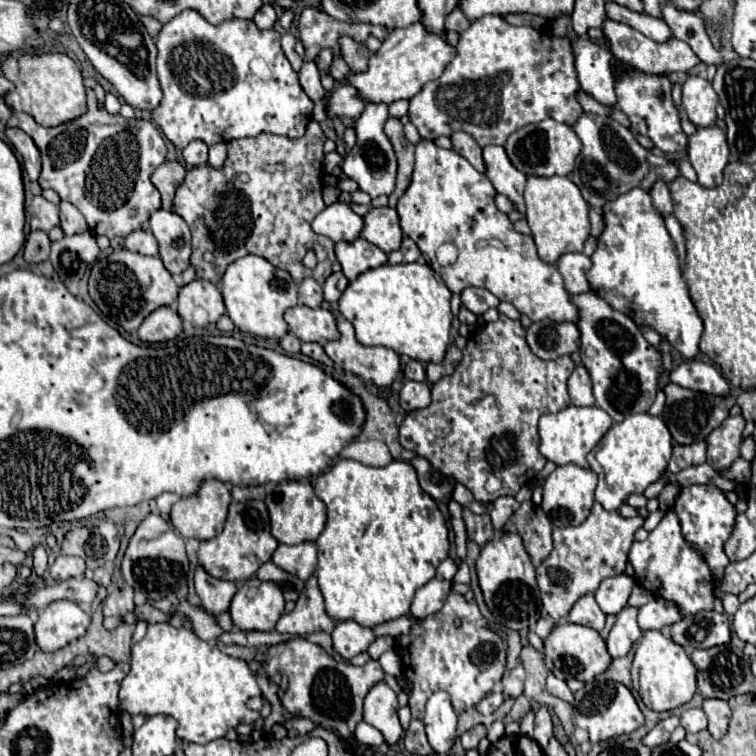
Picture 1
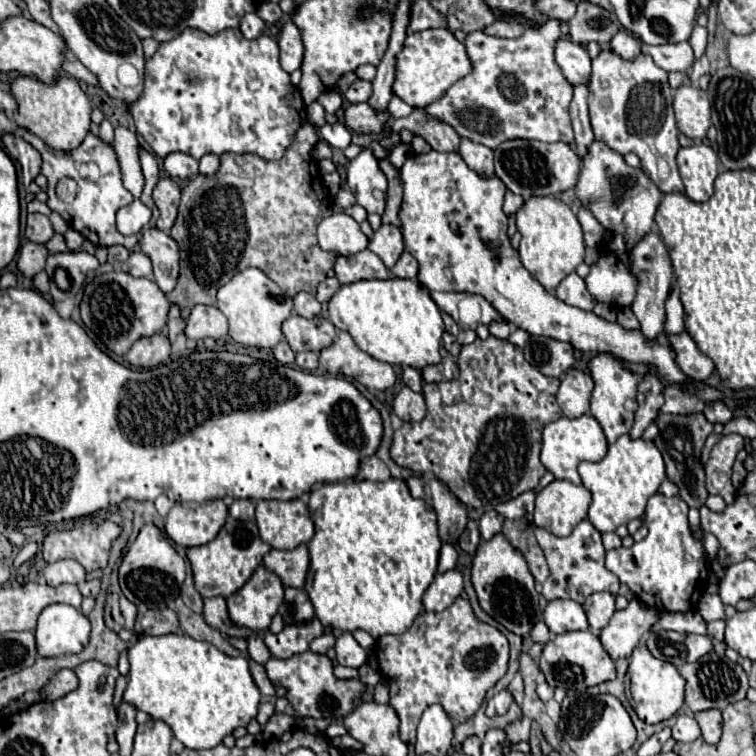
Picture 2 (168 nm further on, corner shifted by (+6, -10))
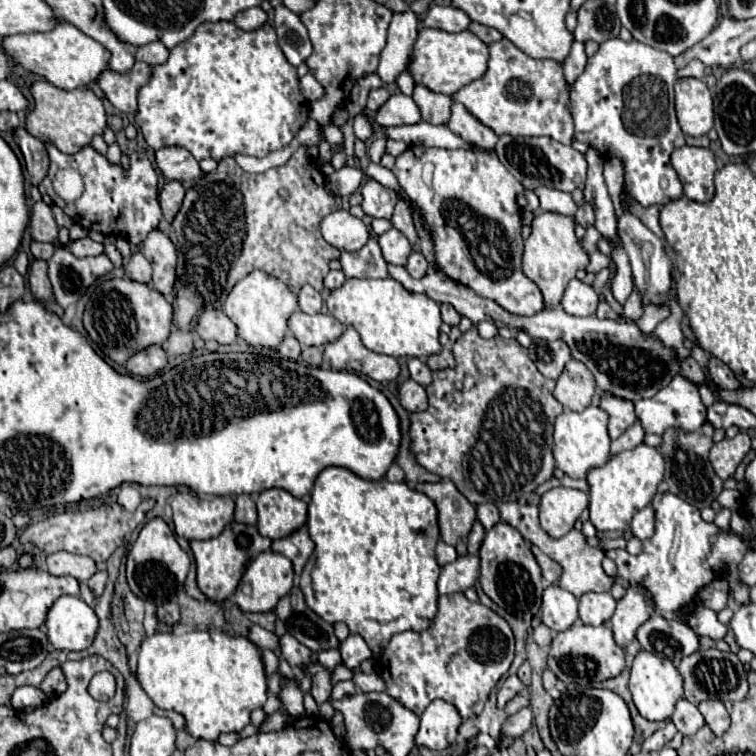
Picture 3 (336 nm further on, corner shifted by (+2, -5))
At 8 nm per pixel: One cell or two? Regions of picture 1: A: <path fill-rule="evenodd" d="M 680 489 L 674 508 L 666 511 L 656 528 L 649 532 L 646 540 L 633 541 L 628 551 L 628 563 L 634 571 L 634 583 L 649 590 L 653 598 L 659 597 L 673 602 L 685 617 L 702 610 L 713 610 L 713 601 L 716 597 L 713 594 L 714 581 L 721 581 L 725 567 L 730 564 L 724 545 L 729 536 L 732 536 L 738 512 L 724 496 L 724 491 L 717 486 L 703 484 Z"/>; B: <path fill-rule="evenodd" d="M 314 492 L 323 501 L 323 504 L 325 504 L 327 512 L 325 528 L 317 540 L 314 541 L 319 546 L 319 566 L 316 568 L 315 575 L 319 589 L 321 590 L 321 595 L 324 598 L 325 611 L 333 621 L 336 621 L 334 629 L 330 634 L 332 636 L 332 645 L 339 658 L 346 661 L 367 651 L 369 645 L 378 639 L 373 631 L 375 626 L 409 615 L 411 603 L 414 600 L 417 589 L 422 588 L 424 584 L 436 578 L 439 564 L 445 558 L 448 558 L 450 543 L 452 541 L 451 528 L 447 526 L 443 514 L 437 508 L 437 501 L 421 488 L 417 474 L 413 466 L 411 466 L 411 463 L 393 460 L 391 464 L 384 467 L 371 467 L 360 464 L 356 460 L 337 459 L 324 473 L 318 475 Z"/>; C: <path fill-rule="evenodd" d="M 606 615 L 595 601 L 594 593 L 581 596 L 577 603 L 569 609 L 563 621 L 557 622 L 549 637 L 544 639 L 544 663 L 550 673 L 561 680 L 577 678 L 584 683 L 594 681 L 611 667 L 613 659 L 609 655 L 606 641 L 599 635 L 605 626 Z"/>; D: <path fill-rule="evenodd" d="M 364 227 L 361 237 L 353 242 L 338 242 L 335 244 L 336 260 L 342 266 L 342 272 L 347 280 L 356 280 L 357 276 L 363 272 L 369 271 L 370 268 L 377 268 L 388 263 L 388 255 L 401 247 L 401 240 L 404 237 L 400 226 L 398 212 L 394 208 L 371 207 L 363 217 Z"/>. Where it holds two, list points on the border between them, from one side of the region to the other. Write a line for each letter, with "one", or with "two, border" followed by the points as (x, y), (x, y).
A: two, border (673, 508), (678, 515), (682, 535), (704, 555), (704, 560), (715, 579)
B: two, border (336, 621), (354, 619), (366, 627), (373, 628)
C: two, border (561, 621), (581, 623), (599, 631)
D: two, border (361, 237), (377, 245), (387, 255)

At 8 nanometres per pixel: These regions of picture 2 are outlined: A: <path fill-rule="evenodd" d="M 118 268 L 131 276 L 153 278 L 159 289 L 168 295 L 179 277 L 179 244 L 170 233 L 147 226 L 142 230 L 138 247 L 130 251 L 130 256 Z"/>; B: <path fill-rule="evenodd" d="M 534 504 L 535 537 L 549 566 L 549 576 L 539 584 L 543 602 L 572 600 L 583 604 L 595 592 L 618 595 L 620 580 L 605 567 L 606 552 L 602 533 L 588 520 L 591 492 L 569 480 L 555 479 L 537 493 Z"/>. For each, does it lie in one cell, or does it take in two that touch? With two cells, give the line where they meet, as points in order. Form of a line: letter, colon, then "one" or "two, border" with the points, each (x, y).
A: two, border (138, 246), (150, 259), (153, 277)
B: two, border (586, 518), (567, 535), (563, 536), (557, 536), (543, 527), (536, 527)

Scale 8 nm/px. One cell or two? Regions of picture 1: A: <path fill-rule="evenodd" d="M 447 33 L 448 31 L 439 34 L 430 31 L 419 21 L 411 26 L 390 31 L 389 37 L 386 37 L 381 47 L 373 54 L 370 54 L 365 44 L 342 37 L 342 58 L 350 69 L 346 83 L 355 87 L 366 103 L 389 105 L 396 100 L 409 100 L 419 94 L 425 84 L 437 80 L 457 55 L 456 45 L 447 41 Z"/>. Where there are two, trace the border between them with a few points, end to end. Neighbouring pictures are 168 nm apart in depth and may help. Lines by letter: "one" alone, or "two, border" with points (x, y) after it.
A: two, border (370, 54), (367, 60), (367, 67), (363, 72), (350, 73)

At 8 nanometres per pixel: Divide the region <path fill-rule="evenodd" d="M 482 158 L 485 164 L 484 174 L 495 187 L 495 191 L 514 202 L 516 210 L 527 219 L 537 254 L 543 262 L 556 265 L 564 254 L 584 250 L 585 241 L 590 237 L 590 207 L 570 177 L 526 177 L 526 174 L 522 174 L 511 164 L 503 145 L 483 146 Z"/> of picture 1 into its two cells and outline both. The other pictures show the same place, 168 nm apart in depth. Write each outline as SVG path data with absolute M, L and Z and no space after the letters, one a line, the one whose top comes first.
M489 144L482 147L485 176L489 178L498 194L507 196L514 202L516 210L525 213L524 188L526 174L522 174L511 164L502 146Z
M528 176L524 188L525 213L537 254L543 262L556 265L566 253L584 250L590 237L589 204L585 202L579 188L566 176Z

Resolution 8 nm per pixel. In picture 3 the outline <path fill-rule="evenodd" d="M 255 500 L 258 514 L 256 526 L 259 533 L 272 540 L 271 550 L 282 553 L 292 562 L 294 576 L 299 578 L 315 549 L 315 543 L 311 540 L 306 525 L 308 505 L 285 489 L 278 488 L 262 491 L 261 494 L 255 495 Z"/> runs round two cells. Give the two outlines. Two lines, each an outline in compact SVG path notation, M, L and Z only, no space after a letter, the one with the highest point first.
M266 489L255 495L257 529L271 540L291 535L307 522L308 505L285 489Z
M304 524L291 535L272 540L270 549L285 555L292 562L294 576L299 578L306 564L310 562L315 543L311 540L308 526Z

